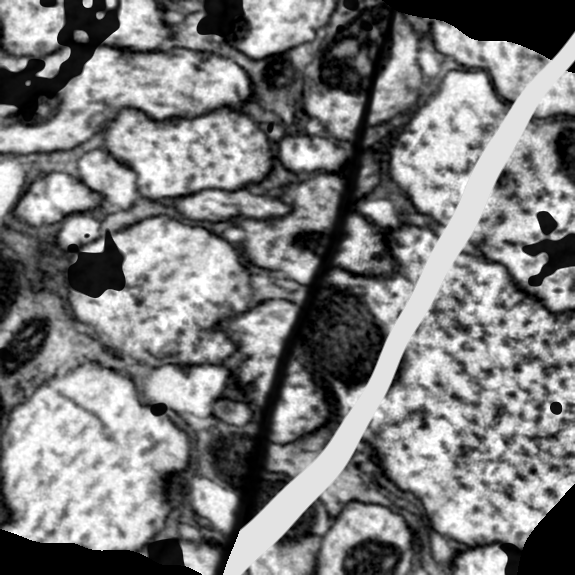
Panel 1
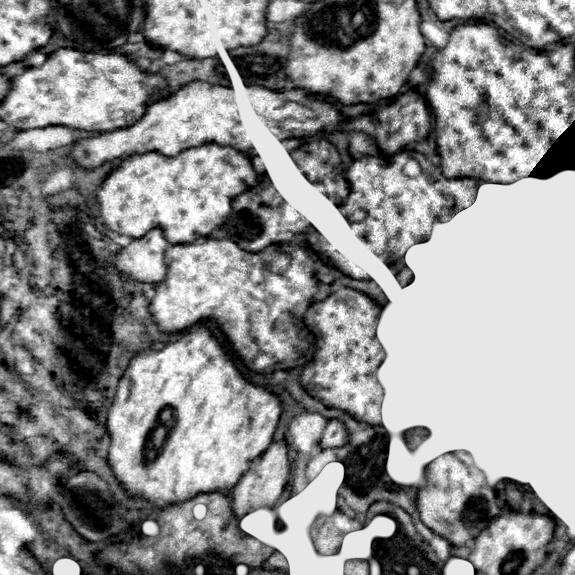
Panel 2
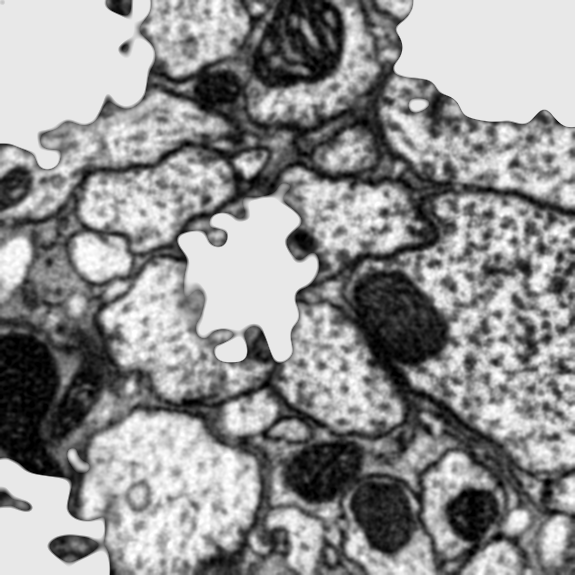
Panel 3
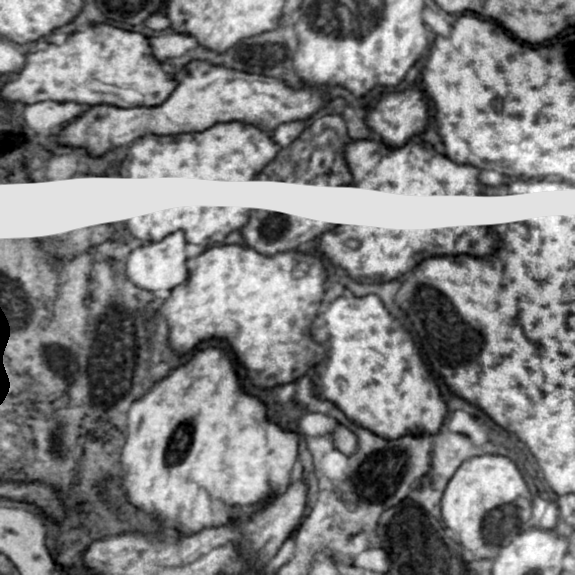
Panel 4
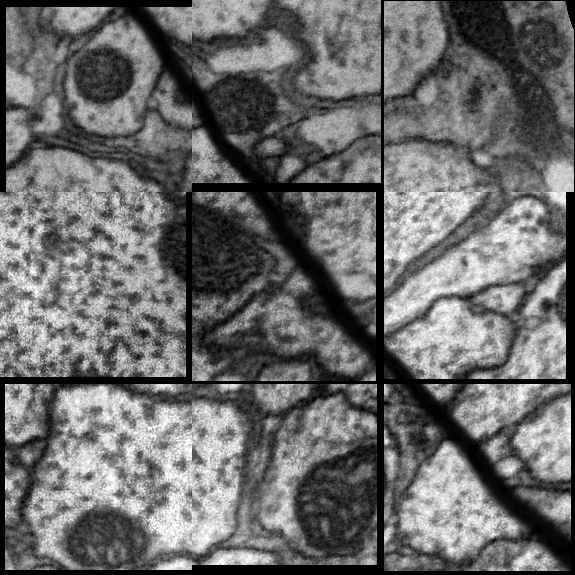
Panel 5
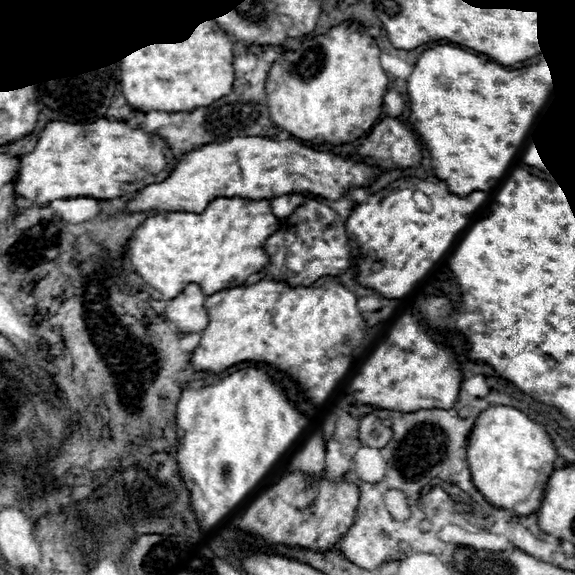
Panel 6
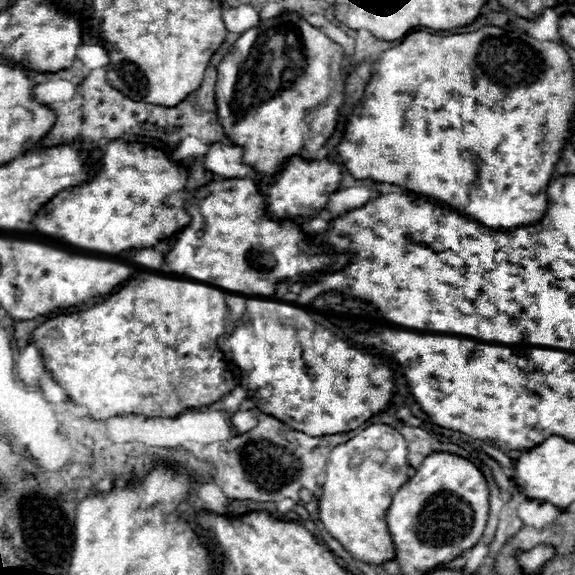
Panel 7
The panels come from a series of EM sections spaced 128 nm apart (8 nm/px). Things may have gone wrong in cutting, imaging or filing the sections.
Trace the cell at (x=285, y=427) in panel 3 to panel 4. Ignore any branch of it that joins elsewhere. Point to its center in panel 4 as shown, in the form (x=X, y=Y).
(x=346, y=442)

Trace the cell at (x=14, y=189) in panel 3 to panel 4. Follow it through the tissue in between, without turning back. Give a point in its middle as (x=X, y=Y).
(x=204, y=95)

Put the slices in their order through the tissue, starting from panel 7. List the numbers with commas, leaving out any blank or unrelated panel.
7, 5, 1, 3, 4, 2, 6

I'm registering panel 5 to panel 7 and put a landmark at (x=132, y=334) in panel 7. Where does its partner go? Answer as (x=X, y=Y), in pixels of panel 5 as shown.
(x=408, y=206)

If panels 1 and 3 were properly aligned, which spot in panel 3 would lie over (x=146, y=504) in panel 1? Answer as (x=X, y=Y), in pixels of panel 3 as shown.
(x=223, y=544)

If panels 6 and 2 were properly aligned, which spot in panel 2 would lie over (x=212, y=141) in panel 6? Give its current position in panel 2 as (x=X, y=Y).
(x=225, y=85)

